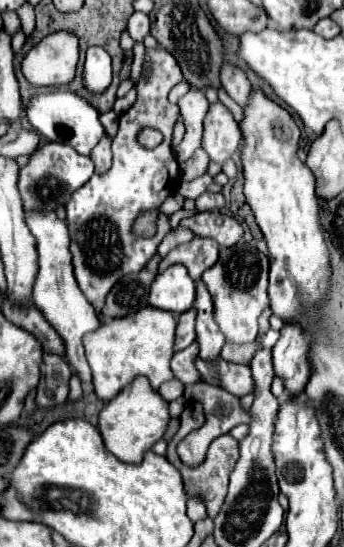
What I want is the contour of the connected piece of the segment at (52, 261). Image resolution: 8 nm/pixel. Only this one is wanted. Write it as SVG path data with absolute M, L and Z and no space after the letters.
M31 212L25 214L29 230L37 238L37 252L39 252L39 274L33 286L33 300L39 306L43 318L57 330L65 344L65 360L69 362L71 370L79 376L81 384L87 388L91 384L91 368L85 358L83 342L81 338L87 332L93 332L101 326L97 312L87 302L83 292L77 286L77 280L73 276L73 264L71 264L71 252L69 252L69 230L63 220L59 220L53 212Z

